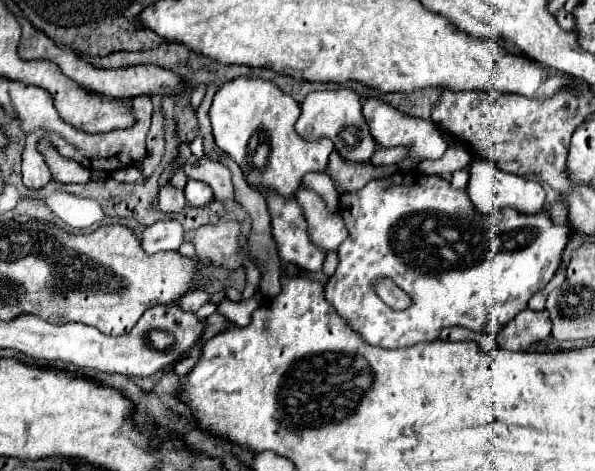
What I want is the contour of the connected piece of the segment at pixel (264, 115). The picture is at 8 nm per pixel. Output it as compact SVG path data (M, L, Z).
M247 76L225 82L209 110L215 144L229 154L243 170L249 184L261 184L281 196L293 196L307 172L323 172L333 150L329 138L305 140L293 130L299 104L269 80Z

